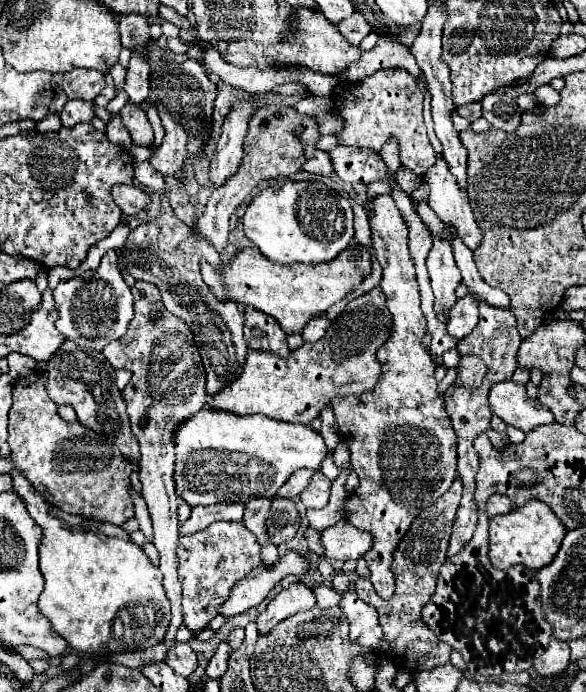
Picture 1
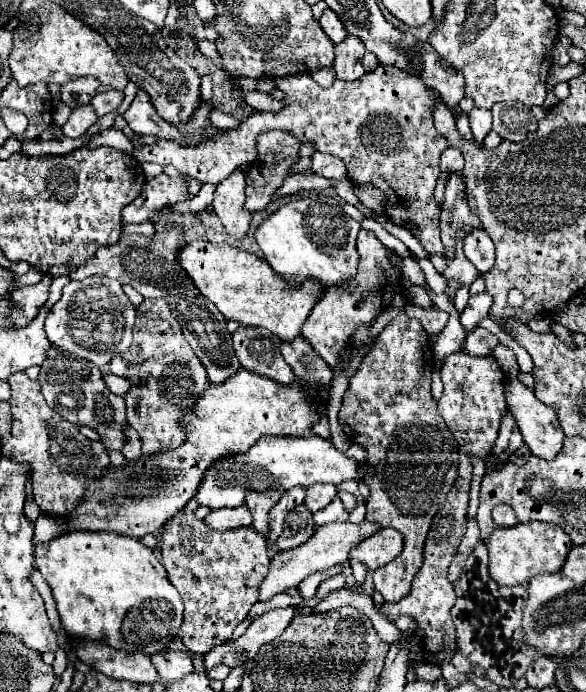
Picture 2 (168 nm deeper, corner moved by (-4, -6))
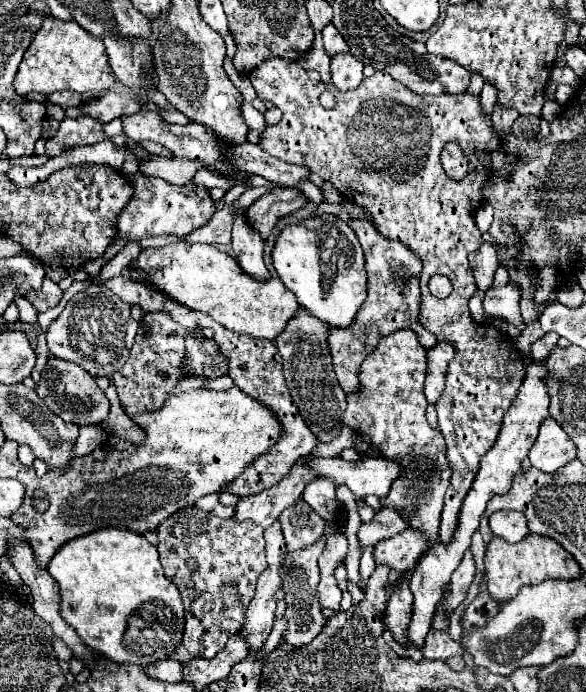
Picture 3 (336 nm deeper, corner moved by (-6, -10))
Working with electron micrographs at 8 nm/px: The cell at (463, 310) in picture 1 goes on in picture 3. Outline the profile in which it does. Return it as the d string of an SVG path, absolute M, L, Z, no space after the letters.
M506 284L502 288L490 288L486 290L484 298L484 310L490 316L502 318L510 324L522 326L522 316L520 316L520 288L516 284Z

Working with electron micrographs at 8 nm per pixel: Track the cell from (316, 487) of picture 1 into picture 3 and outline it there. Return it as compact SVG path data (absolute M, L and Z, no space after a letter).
M314 478L306 484L302 498L324 518L324 520L334 520L338 512L338 500L334 492L334 484L328 478Z

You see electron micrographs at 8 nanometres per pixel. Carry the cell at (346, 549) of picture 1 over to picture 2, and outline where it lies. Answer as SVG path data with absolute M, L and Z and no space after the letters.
M382 528L372 536L360 540L352 550L350 558L360 560L366 570L376 570L382 564L388 564L402 550L402 534L394 528Z

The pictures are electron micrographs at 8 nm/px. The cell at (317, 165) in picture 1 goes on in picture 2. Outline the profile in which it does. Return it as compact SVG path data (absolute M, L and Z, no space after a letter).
M300 172L300 174L294 174L294 176L288 176L282 184L282 188L278 188L278 194L274 194L274 198L280 198L280 196L288 196L288 194L296 194L296 192L302 192L302 190L324 190L324 188L330 188L332 182L326 180L324 176L318 176L316 172Z

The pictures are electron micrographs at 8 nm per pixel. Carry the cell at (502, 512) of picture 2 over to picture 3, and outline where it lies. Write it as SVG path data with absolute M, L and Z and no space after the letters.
M498 510L498 512L494 512L490 516L490 528L492 528L494 536L500 536L510 544L520 542L524 536L530 534L524 514L514 512L514 510Z

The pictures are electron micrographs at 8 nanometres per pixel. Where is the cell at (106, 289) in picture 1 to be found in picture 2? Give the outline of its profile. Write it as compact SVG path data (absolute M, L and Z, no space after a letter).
M90 276L80 282L68 282L54 312L46 318L46 336L52 346L74 352L96 366L106 366L116 354L126 352L132 342L136 308L122 290L122 284L106 276Z

